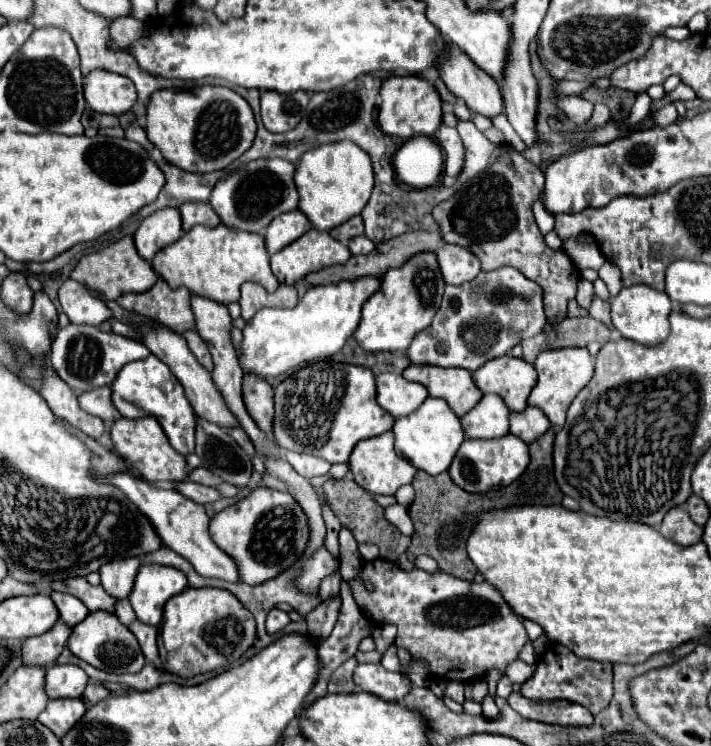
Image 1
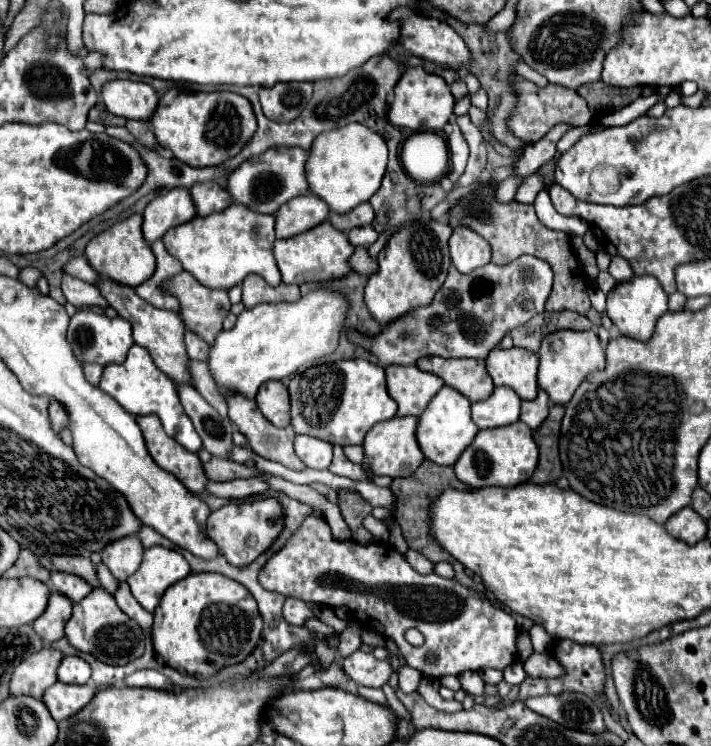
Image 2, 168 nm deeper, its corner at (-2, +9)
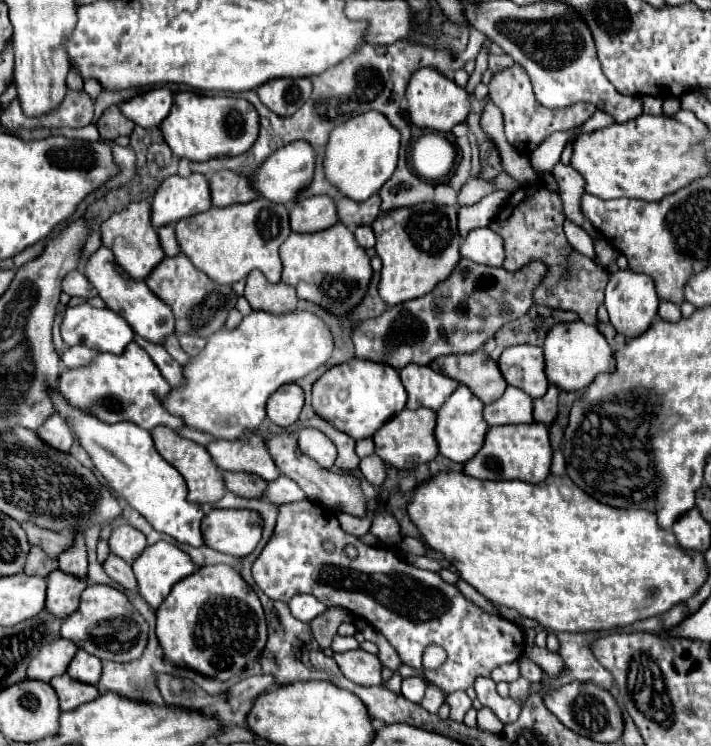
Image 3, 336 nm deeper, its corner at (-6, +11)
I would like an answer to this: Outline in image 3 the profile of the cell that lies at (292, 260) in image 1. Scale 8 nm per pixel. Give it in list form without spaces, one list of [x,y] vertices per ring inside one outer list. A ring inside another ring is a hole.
[[[342,223],[308,235],[290,233],[280,245],[280,259],[284,267],[282,281],[296,287],[300,299],[318,303],[336,315],[348,313],[364,297],[372,277],[370,257],[356,243],[352,231]]]

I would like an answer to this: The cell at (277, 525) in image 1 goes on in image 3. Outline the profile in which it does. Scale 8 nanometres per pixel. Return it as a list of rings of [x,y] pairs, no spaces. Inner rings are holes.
[[[212,509],[202,521],[202,535],[208,547],[246,557],[262,539],[262,517],[250,509]]]

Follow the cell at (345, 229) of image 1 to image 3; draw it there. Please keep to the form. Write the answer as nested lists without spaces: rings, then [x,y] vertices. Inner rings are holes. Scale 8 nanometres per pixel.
[[[374,195],[362,203],[340,197],[336,201],[336,209],[338,209],[340,223],[348,225],[350,229],[354,229],[358,225],[370,225],[380,215],[380,197]]]

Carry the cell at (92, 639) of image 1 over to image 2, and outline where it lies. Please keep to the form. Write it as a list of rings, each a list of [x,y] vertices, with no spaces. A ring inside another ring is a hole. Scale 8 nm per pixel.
[[[96,587],[80,603],[74,603],[74,613],[66,623],[66,639],[78,651],[92,653],[102,663],[108,665],[126,665],[144,653],[144,633],[120,607],[114,603],[114,597],[104,589]]]

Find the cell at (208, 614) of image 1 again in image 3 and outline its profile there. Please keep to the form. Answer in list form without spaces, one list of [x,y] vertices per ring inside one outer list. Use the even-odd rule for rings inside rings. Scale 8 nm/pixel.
[[[228,565],[200,567],[196,573],[178,581],[164,603],[156,609],[156,635],[164,655],[178,667],[188,667],[204,677],[228,681],[236,677],[250,661],[254,661],[266,645],[266,619],[260,599],[250,591],[248,583]]]

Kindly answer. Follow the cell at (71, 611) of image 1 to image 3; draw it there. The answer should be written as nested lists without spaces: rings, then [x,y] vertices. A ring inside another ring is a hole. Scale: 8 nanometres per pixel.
[[[82,535],[76,537],[74,547],[70,551],[64,551],[58,557],[58,569],[64,573],[70,573],[78,579],[86,579],[88,577],[88,561],[86,561],[86,547],[84,547],[84,539]]]

